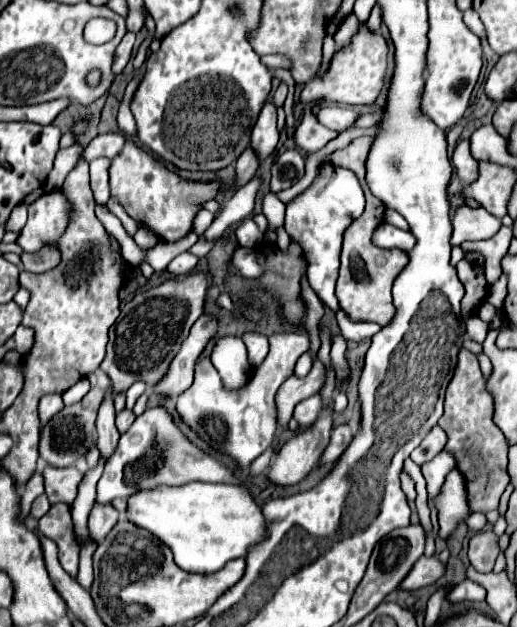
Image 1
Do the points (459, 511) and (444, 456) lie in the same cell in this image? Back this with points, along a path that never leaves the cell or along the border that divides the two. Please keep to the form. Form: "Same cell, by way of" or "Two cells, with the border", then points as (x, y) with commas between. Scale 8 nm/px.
Two cells, with the border (438, 513), (435, 499), (440, 494), (448, 474), (456, 467)

